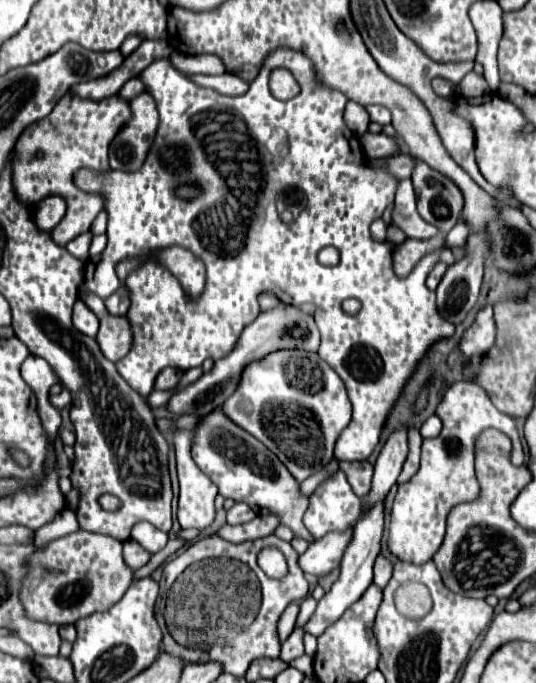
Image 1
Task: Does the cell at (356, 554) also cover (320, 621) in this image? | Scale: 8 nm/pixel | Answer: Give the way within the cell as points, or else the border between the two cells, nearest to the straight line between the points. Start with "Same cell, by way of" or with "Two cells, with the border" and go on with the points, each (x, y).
Same cell, by way of (356, 564), (337, 598)

